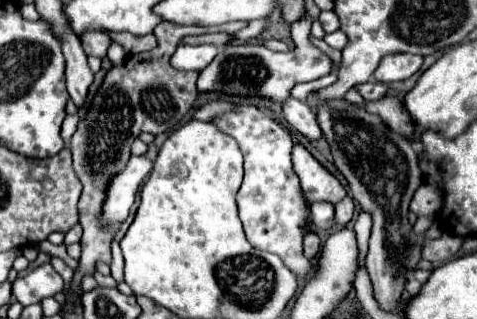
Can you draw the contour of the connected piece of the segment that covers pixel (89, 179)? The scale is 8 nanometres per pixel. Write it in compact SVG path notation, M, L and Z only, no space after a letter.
M235 21L220 26L181 26L181 24L169 24L161 22L155 28L157 46L149 52L139 52L127 56L123 66L113 66L95 98L91 100L87 114L83 120L79 120L79 126L75 134L71 136L69 150L73 154L73 168L83 184L83 194L79 200L79 222L83 226L83 238L81 238L81 258L79 258L79 270L73 276L75 292L81 296L79 282L83 276L91 276L95 272L95 262L103 261L110 265L112 261L111 242L119 230L121 224L115 224L115 228L103 228L103 200L107 196L107 184L111 182L111 176L117 176L129 156L131 156L131 144L139 138L141 130L149 134L163 134L171 132L175 126L181 124L185 114L193 108L197 102L197 72L175 70L169 60L175 52L175 48L181 44L181 40L189 34L206 34L216 32L235 33L247 25L245 21Z

